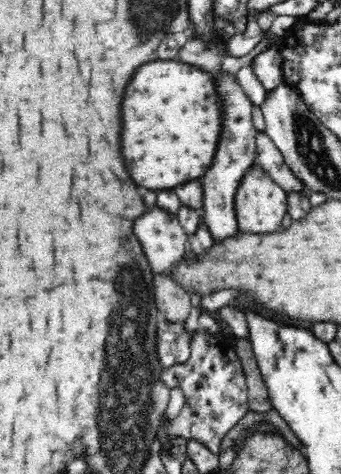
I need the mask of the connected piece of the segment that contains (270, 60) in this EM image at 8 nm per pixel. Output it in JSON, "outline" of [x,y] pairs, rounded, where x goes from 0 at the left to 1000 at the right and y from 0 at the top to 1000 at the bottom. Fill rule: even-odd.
{"outline":[[[818,95],[789,99],[736,124],[736,148],[760,169],[783,203],[830,175],[830,141]]]}

